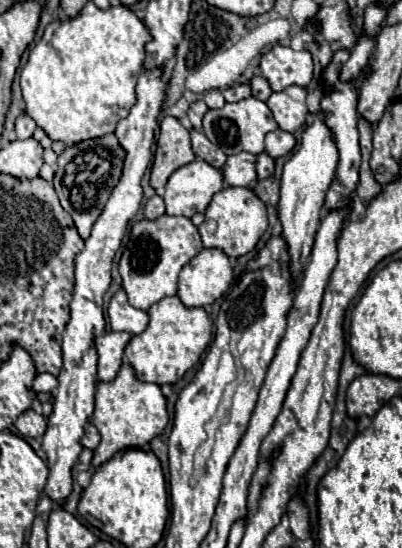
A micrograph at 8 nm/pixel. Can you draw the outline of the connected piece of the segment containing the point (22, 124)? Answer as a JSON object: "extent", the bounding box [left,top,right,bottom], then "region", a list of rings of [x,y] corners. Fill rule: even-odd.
{"extent":[16,114,36,140],"region":[[[26,114],[16,118],[16,136],[18,136],[18,140],[30,138],[30,136],[34,134],[34,130],[36,130],[36,124],[34,124],[34,120],[30,120]]]}

